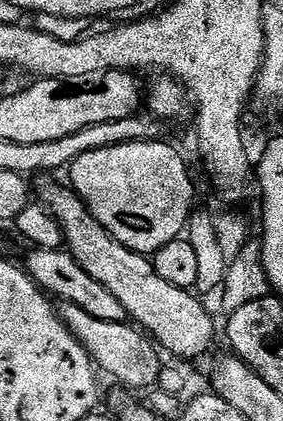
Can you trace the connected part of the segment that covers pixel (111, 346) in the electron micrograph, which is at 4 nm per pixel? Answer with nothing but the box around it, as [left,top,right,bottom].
[59,302,162,391]

